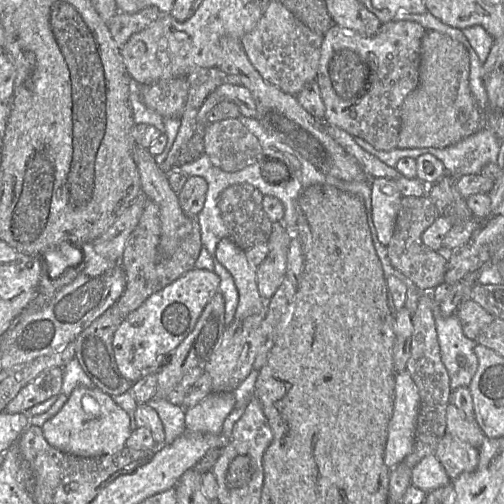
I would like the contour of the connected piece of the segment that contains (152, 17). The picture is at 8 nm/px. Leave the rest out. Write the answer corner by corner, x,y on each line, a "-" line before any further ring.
155,6
145,7
135,13
117,12
107,27
117,46
122,47
136,32
156,21
163,13

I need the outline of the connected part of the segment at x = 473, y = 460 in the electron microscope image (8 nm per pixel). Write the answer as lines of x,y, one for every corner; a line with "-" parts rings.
448,434
441,438
434,455
451,480
462,473
473,472
479,462
478,449

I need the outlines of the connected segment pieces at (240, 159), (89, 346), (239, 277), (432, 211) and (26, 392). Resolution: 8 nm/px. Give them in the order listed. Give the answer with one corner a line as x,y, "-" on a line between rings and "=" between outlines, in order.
225,119
207,124
204,130
204,146
211,163
230,173
264,160
258,139
239,119
=
115,303
86,327
74,340
75,358
81,368
97,388
110,396
130,391
132,385
132,382
123,377
118,370
112,348
113,335
124,318
119,314
=
228,236
219,241
216,257
232,275
238,291
238,305
234,320
265,314
267,300
259,294
256,280
257,269
249,264
245,251
240,249
=
427,195
403,196
400,201
394,234
387,246
387,257
391,265
411,280
419,291
429,294
436,286
444,282
448,263
437,251
432,250
422,241
422,233
438,216
436,206
=
60,367
43,371
18,392
7,404
4,412
24,413
50,397
58,396
61,393
62,379
63,369

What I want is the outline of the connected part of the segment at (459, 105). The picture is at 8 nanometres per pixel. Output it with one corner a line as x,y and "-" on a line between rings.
435,30
426,31
421,42
419,83
401,108
401,127
396,148
445,148
484,127
484,111
479,108
469,87
469,54
462,43

